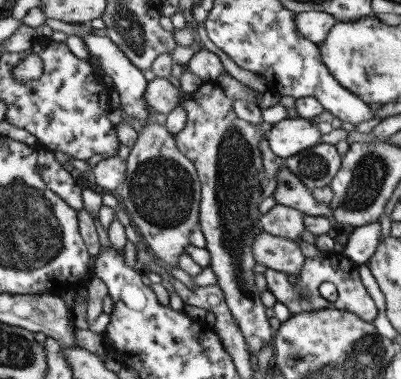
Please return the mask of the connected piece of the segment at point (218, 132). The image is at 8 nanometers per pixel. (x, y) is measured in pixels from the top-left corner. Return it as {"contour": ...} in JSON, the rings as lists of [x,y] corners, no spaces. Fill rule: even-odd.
{"contour":[[[157,79],[153,83],[146,84],[143,100],[151,112],[160,117],[165,117],[166,114],[170,113],[177,103],[180,104],[186,114],[184,127],[174,134],[173,138],[177,150],[192,162],[201,184],[197,227],[204,236],[204,249],[210,255],[209,267],[216,277],[218,289],[224,294],[226,308],[232,315],[232,320],[236,322],[238,330],[242,333],[248,354],[254,358],[266,343],[271,342],[273,337],[268,319],[265,317],[266,309],[260,303],[260,293],[254,285],[255,273],[252,272],[252,267],[254,267],[255,261],[251,254],[253,241],[260,233],[260,228],[256,226],[256,222],[261,216],[258,212],[258,204],[261,202],[260,194],[266,181],[260,150],[258,150],[258,140],[267,133],[273,124],[262,123],[252,126],[252,124],[238,119],[234,114],[234,109],[232,109],[231,99],[227,98],[213,81],[202,81],[196,90],[182,94],[174,85]]]}

